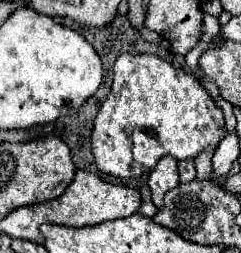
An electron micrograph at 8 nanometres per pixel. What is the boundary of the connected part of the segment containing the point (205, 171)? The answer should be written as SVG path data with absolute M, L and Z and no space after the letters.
M215 147L205 149L197 159L195 159L195 169L197 169L197 181L205 181L213 171L211 171L211 157L213 157Z

